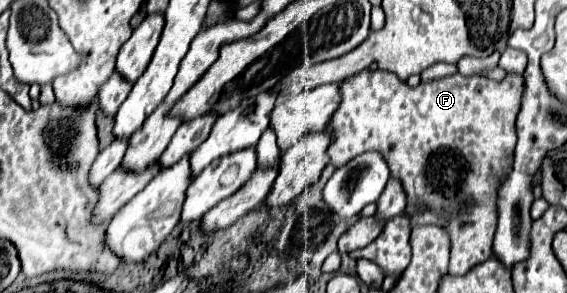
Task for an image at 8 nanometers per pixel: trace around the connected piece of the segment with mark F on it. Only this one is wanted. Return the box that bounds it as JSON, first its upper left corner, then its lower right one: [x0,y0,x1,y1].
[327,70,523,276]

